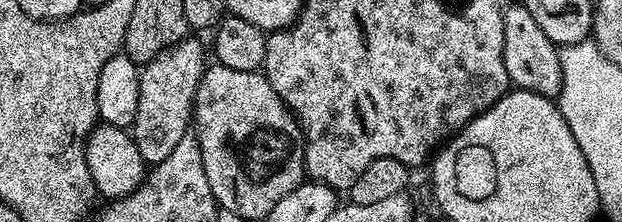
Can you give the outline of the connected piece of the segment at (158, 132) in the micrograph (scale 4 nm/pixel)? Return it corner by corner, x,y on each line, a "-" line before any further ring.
190,35
185,40
175,43
170,49
165,49
157,56
154,61
150,61
148,65
141,69
141,78
139,79
139,111
135,111
135,119
131,126
131,132
135,139
135,147
139,147
139,155
143,155
143,159
150,166
159,164
163,159
167,159
167,155
171,155
171,151
175,151
175,146
178,145
179,139
183,139
183,135
190,132
191,122
193,121
193,106
197,100
197,84
201,82
202,75
205,74
207,68
207,60
205,61
205,53
207,57
207,49
200,45
195,39
196,36

